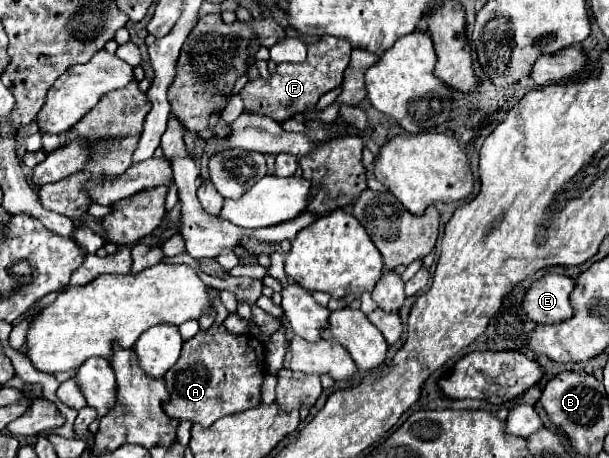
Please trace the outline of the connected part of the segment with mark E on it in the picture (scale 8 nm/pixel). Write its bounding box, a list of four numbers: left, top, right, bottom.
[521,272,575,324]

